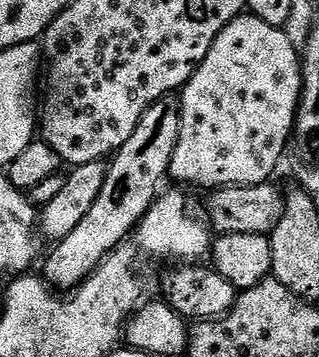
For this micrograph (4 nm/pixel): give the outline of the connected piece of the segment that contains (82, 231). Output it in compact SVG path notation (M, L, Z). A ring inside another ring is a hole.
M163 96L141 118L133 138L125 142L107 167L105 186L97 194L89 214L69 234L69 238L58 241L55 248L42 261L41 276L52 289L74 290L84 284L97 271L99 263L124 243L139 227L143 216L160 195L159 183L168 179L173 150L181 130L180 97ZM67 288L67 289L63 289Z

